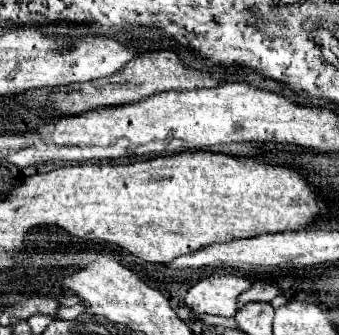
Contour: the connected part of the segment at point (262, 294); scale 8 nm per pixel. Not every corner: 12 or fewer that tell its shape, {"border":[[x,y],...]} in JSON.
{"border":[[256,282],[238,296],[238,310],[248,302],[272,302],[278,288]]}

